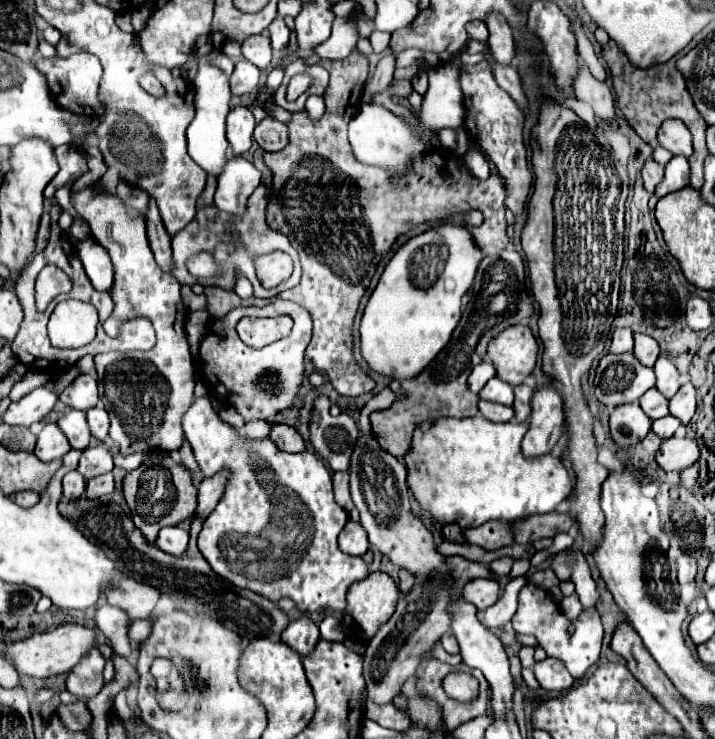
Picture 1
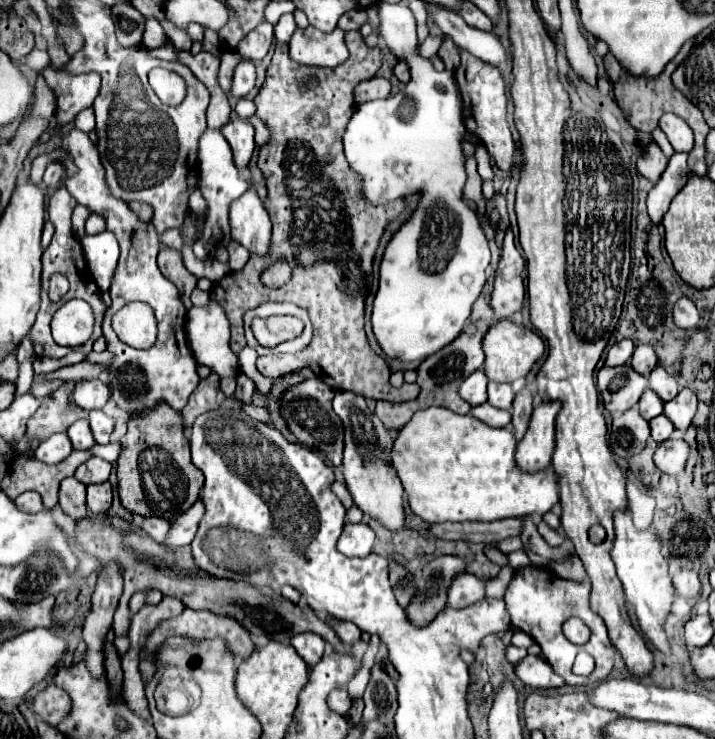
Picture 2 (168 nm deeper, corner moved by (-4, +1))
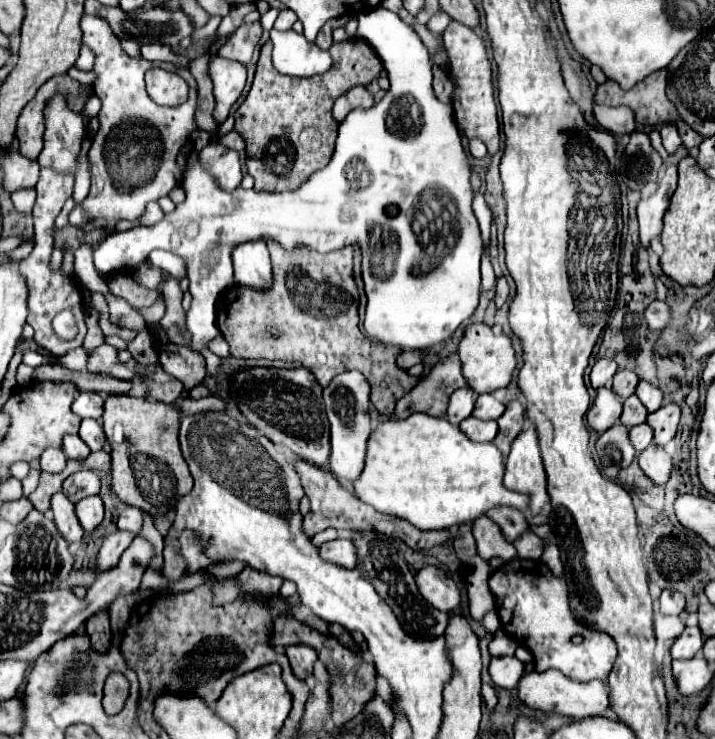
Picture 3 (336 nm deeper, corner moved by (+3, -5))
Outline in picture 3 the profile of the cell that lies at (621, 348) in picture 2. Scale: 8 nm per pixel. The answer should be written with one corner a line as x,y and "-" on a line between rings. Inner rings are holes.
607,358
597,360
593,370
591,370
591,376
589,376
591,378
591,386
597,390
597,388
609,384
611,378
615,376
615,372
617,372
617,364
613,360
607,360

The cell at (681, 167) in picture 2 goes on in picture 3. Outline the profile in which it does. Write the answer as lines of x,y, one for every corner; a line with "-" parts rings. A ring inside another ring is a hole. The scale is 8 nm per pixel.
669,166
663,172
657,192
651,198
639,202
637,216
639,216
639,226
641,226
641,234
639,234
641,246
647,248
649,242
661,234
663,216
669,208
669,200
671,200
675,188
677,188
677,166

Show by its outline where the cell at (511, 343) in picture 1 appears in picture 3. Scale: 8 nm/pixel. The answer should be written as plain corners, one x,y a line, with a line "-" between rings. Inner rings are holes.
469,324
463,332
463,338
457,346
457,354
459,360
463,364
463,374
465,380
469,382
471,390
475,390
477,394
485,394
485,392
493,392
499,388
505,388
511,382
513,370
517,366
515,360
515,350
511,346
509,336
505,334
495,334
491,330
491,326
487,324

